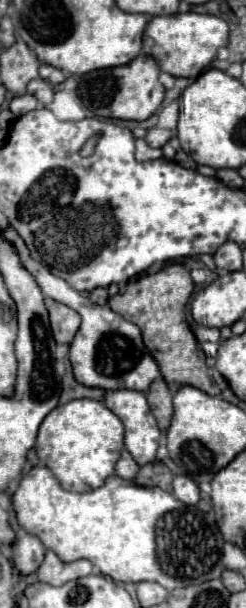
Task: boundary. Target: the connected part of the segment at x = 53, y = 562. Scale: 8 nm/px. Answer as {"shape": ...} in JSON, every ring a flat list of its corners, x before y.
{"shape":[[47,551,45,561,41,563,41,567,37,571,37,577,39,577,39,581,49,583,49,585,63,585,67,581,85,577,91,571,93,571,93,565,87,559,65,563,53,551]]}

